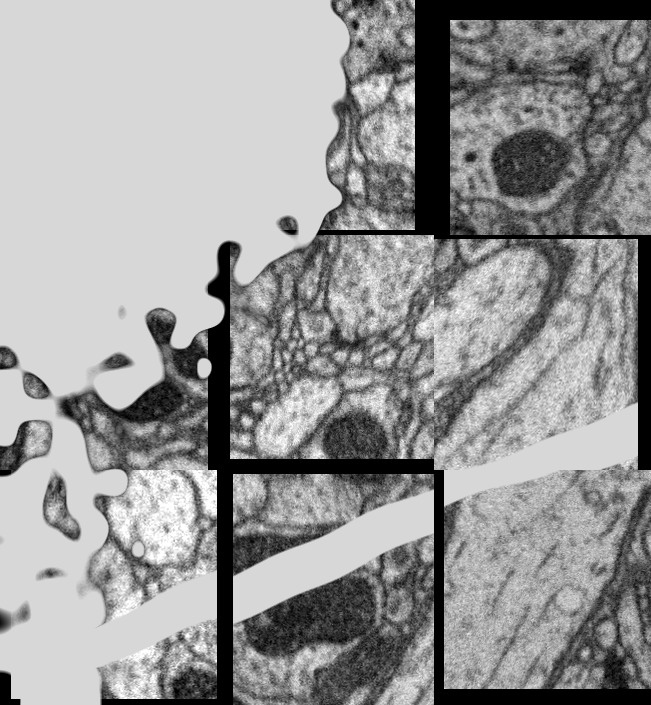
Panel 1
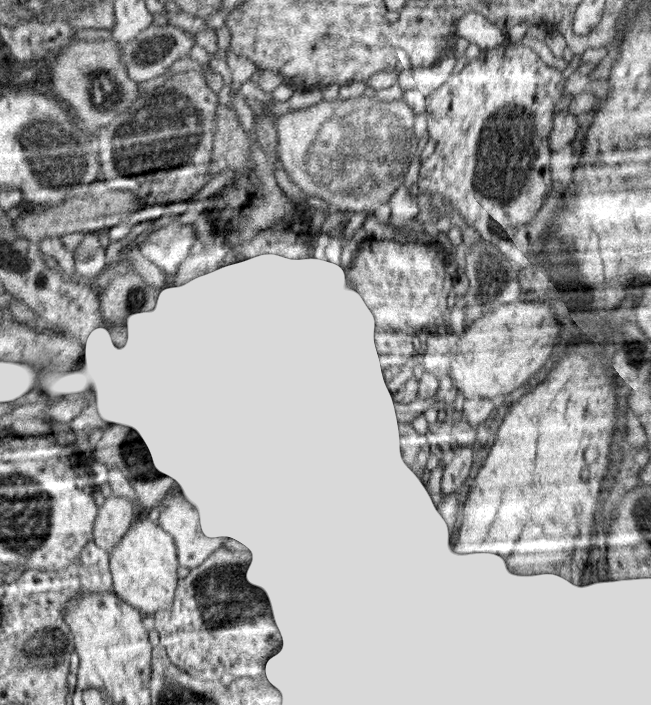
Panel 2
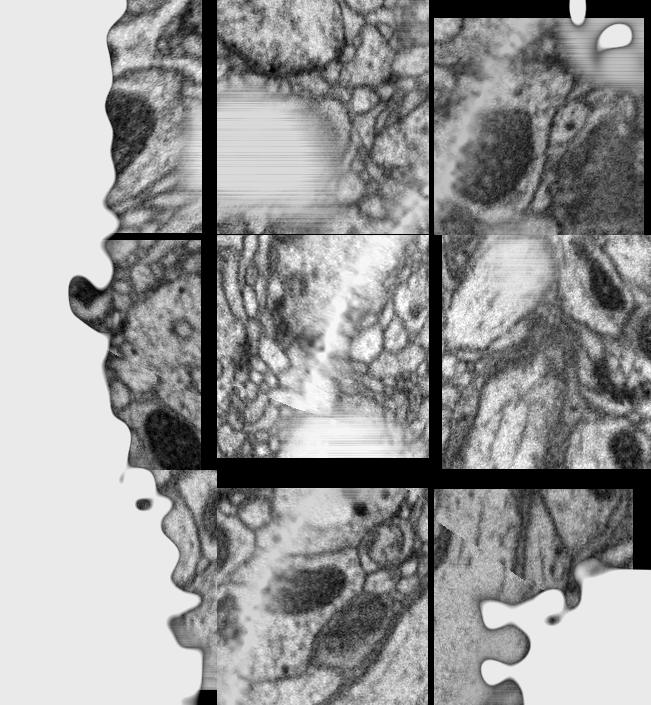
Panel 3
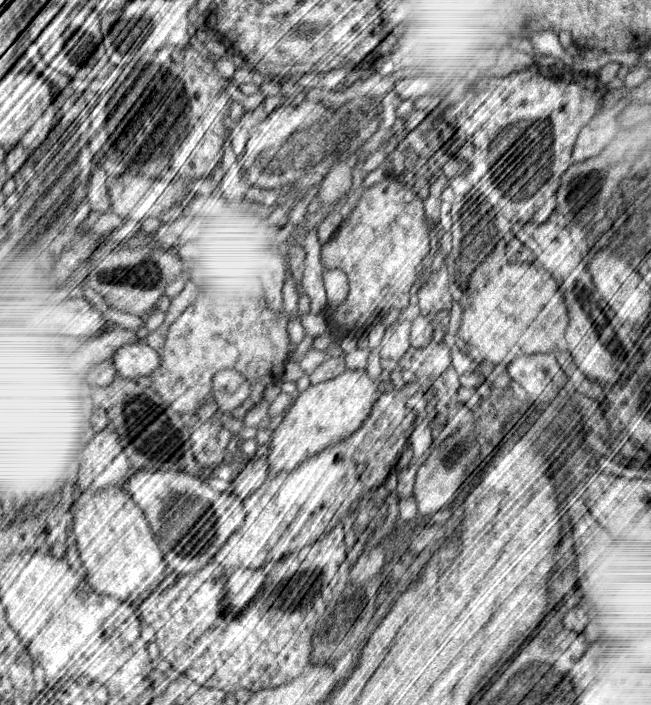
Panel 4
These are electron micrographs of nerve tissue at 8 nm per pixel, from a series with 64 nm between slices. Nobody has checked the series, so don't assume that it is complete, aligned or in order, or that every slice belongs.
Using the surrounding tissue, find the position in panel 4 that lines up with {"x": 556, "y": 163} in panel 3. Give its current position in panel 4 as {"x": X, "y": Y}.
{"x": 576, "y": 185}

